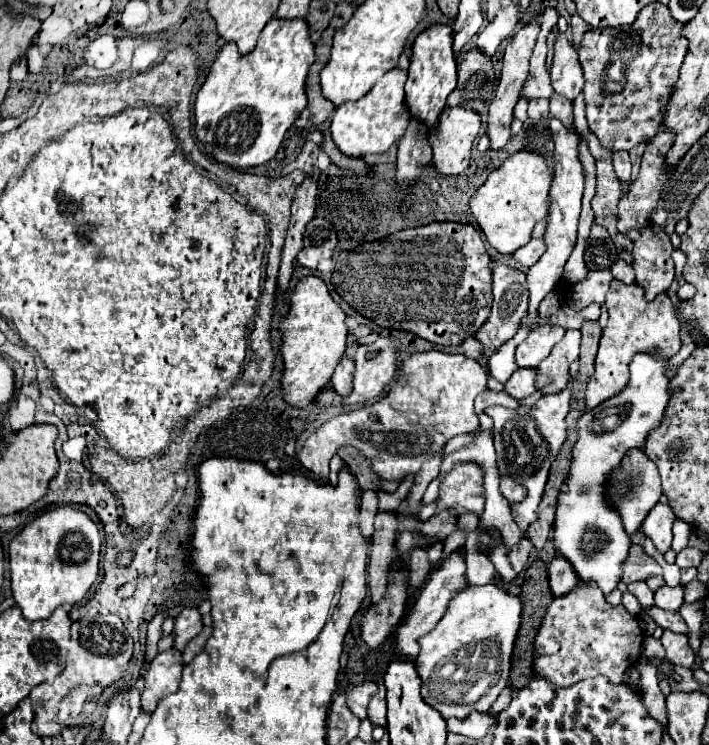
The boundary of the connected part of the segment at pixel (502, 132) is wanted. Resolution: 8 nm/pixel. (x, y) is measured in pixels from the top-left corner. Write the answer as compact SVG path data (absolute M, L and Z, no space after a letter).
M535 17L531 23L527 23L523 29L519 29L507 49L505 49L505 55L503 55L503 69L501 69L501 79L499 79L499 85L497 85L497 91L495 91L495 97L489 105L489 117L487 117L487 135L489 135L489 151L499 151L507 145L507 141L511 139L509 135L509 123L513 121L513 109L515 109L515 101L519 97L519 91L527 79L527 71L529 71L529 57L531 57L531 51L535 47L535 39L537 39L537 33L539 33L539 17Z

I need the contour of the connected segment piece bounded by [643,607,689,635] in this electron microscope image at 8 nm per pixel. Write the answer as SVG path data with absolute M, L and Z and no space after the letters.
M651 607L651 609L645 609L643 613L647 613L649 617L653 617L657 621L659 627L663 629L669 629L673 633L681 633L681 635L689 635L689 629L685 625L685 621L681 619L679 613L673 613L673 611L663 611L659 607Z

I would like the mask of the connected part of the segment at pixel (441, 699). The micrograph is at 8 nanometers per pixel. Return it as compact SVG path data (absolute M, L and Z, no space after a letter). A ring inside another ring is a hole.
M495 583L483 587L469 585L457 593L451 599L451 605L447 605L447 613L441 617L441 621L427 635L419 637L419 677L423 685L431 685L431 693L435 693L435 697L423 699L427 699L427 703L445 719L465 719L473 711L485 713L507 685L519 625L521 599L517 595L509 595ZM477 679L485 683L485 689L477 701L467 703L465 693L473 689Z

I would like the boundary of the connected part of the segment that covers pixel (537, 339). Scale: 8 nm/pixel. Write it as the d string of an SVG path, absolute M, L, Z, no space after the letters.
M543 325L537 327L529 339L525 339L517 349L515 349L515 363L519 367L529 367L535 369L553 349L557 341L565 335L565 329L557 325Z

